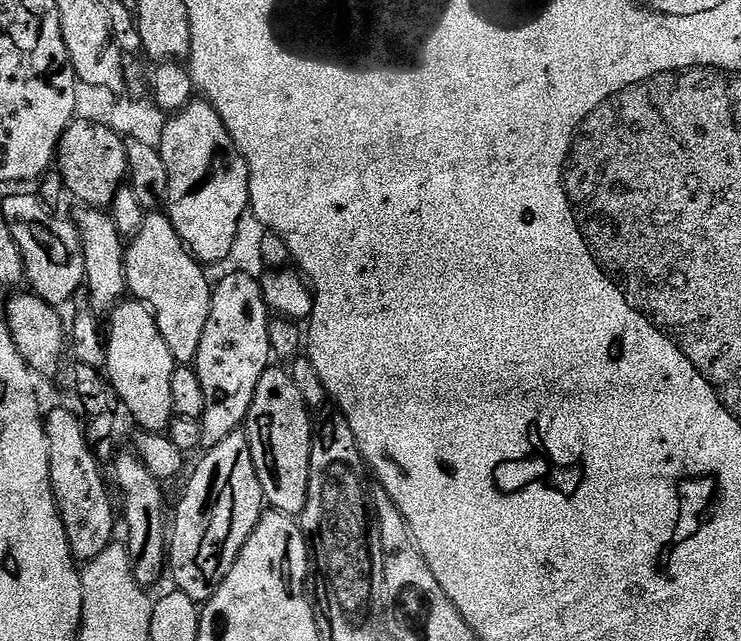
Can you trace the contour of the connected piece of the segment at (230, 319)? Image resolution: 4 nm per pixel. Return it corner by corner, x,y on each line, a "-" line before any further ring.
236,273
221,275
219,281
220,285
212,288
210,318
206,318
206,330
202,330
202,342
194,361
198,382
202,382
204,413
199,421
205,449
241,431
254,402
254,390
258,390
258,378
262,378
273,359
268,333
270,313
259,279

